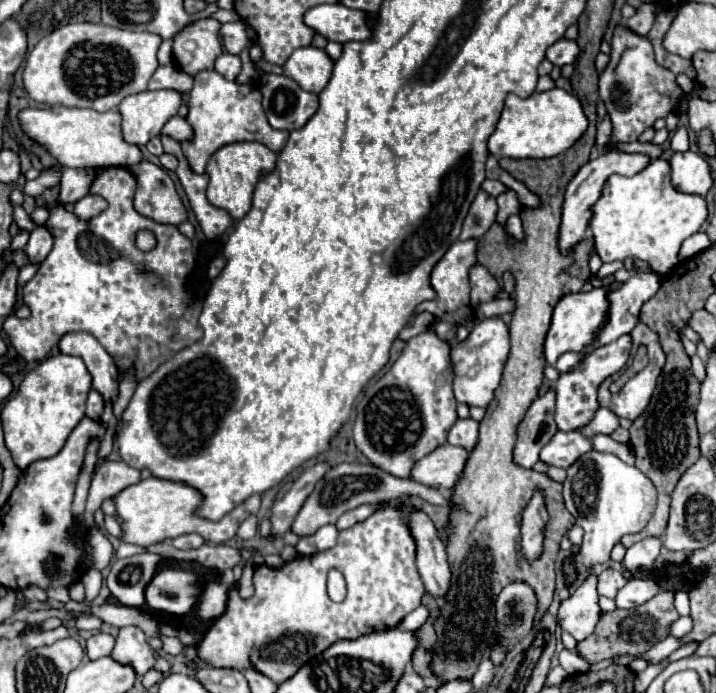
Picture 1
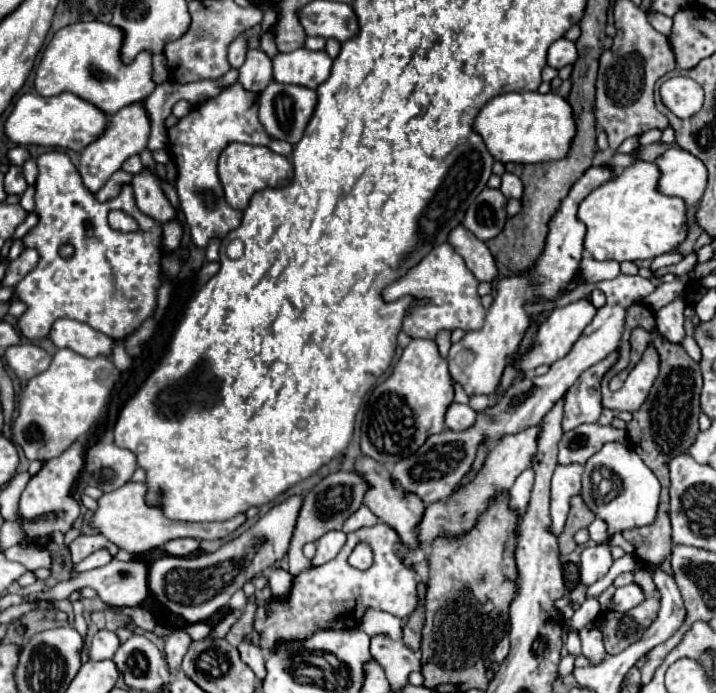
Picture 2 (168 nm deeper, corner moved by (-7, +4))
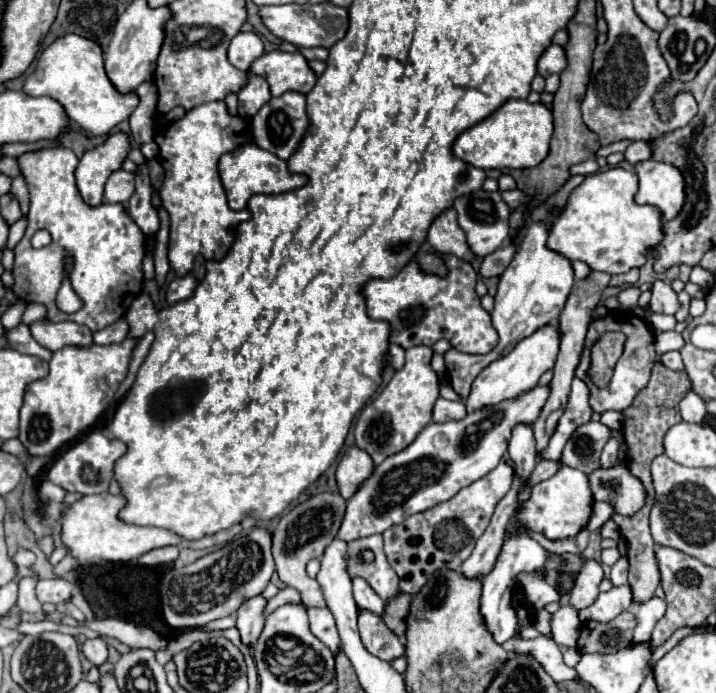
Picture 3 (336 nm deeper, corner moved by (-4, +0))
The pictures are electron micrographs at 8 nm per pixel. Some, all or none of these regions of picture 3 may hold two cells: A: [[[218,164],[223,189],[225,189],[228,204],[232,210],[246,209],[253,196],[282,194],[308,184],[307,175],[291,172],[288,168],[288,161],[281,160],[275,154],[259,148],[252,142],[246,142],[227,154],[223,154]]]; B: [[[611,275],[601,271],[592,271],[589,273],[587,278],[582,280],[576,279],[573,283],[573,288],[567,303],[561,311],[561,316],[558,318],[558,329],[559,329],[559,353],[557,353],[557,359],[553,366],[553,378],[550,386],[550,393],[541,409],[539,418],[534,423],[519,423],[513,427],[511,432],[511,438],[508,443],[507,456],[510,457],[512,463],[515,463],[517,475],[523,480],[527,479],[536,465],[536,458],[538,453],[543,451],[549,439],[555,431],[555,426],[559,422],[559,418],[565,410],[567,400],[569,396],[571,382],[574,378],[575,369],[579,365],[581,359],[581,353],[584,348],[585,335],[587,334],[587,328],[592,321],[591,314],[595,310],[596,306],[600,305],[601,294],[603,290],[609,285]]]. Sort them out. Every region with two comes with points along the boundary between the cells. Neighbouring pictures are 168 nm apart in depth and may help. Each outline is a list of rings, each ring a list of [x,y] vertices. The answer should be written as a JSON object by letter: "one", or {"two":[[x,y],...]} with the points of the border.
{"A":"one","B":{"two":[[532,423],[535,447],[538,452]]}}

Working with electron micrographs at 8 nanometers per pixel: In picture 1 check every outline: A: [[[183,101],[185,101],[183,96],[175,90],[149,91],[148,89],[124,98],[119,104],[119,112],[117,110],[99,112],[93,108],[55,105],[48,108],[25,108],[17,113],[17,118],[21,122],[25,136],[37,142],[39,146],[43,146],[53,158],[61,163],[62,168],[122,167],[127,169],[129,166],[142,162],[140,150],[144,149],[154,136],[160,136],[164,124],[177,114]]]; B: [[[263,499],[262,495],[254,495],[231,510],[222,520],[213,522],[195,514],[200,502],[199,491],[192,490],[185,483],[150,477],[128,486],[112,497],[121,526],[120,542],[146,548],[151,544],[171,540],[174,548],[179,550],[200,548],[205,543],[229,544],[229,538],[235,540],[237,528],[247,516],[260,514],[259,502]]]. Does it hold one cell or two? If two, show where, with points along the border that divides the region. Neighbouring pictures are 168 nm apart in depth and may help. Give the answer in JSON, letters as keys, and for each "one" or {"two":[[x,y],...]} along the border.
{"A":{"two":[[119,112],[122,137],[128,143],[142,148]]},"B":{"two":[[171,540],[181,534],[193,532],[206,542]]}}

